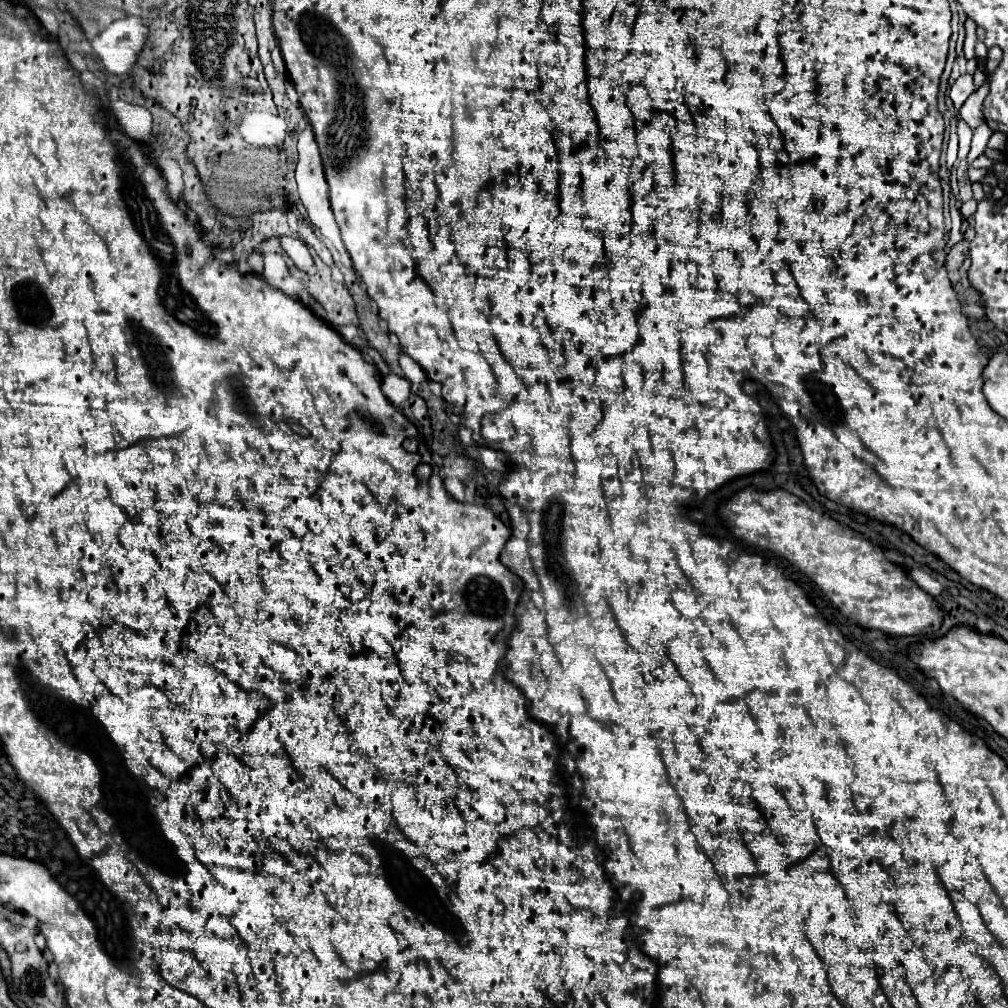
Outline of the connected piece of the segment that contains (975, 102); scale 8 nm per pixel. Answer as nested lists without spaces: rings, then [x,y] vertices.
[[[982,84],[974,94],[970,94],[966,98],[966,102],[960,108],[960,118],[970,126],[970,128],[978,128],[980,124],[984,124],[984,116],[982,116],[982,102],[988,94],[988,84]]]

